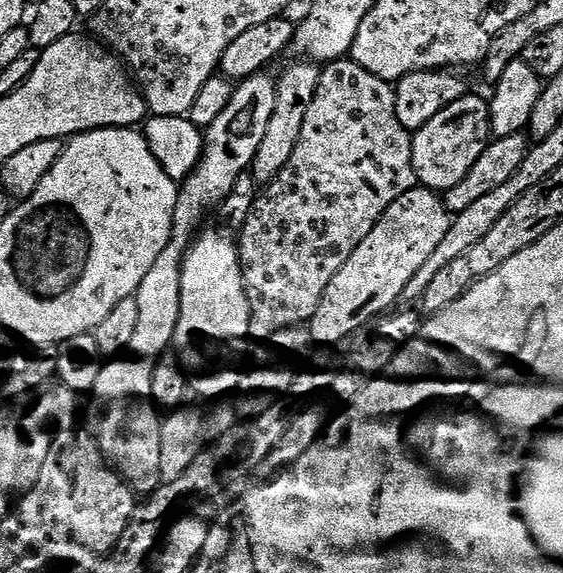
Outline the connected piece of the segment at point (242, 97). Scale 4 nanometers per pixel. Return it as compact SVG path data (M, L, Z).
M258 73L250 79L242 79L234 86L231 101L227 101L227 109L215 117L215 121L204 132L205 146L201 153L201 160L192 171L184 176L177 192L177 208L171 241L163 253L159 253L159 261L151 265L147 277L139 285L136 298L139 303L139 326L135 337L131 337L128 350L141 359L125 359L117 357L106 362L103 373L99 373L99 381L95 381L92 394L97 395L101 402L101 428L95 431L95 438L101 444L101 452L112 466L120 471L125 482L130 484L137 493L148 493L157 490L163 482L163 464L165 462L165 448L163 446L163 419L159 408L153 401L153 363L158 357L170 350L169 342L177 339L177 326L181 316L181 271L185 264L185 256L193 246L199 232L206 226L205 218L209 211L213 211L229 194L234 194L239 177L246 174L253 166L253 158L263 145L263 133L267 133L267 121L271 121L271 113L275 111L275 93L277 85L274 76L269 73Z

